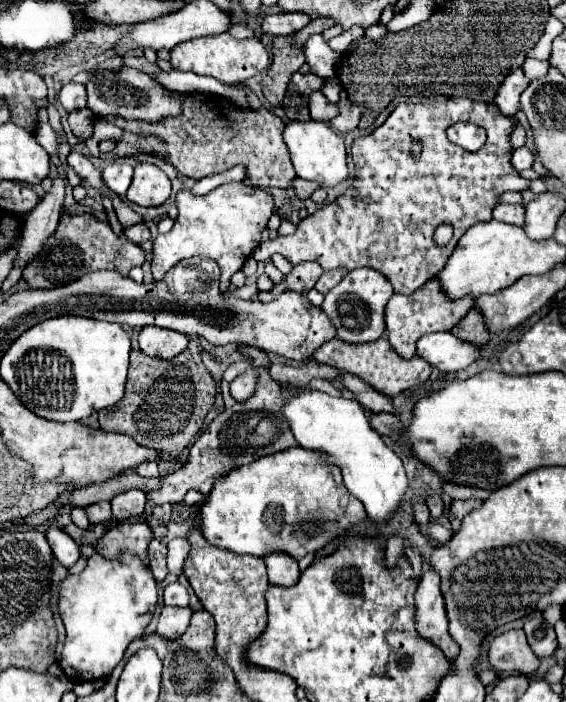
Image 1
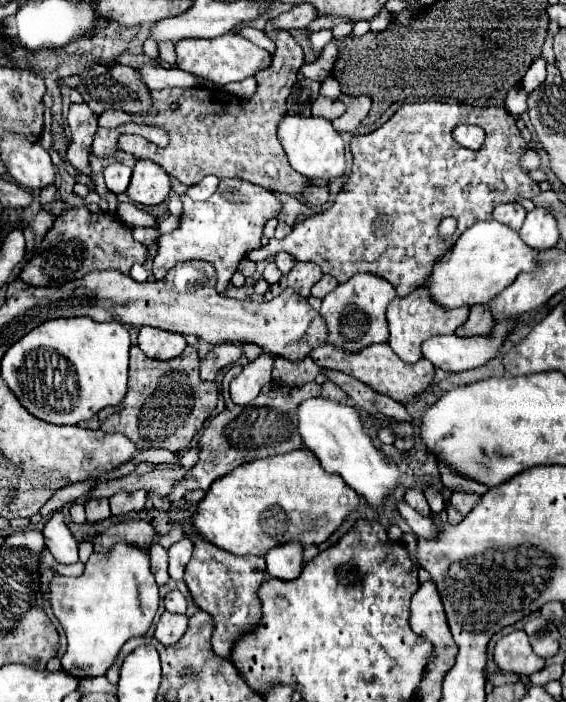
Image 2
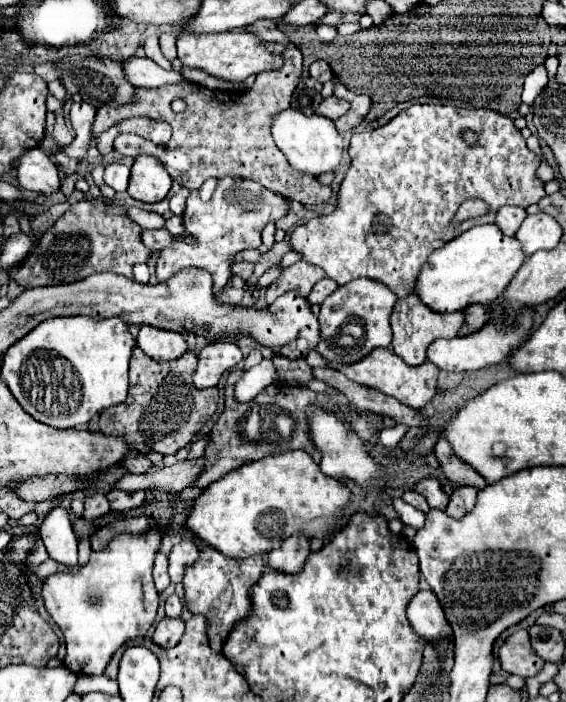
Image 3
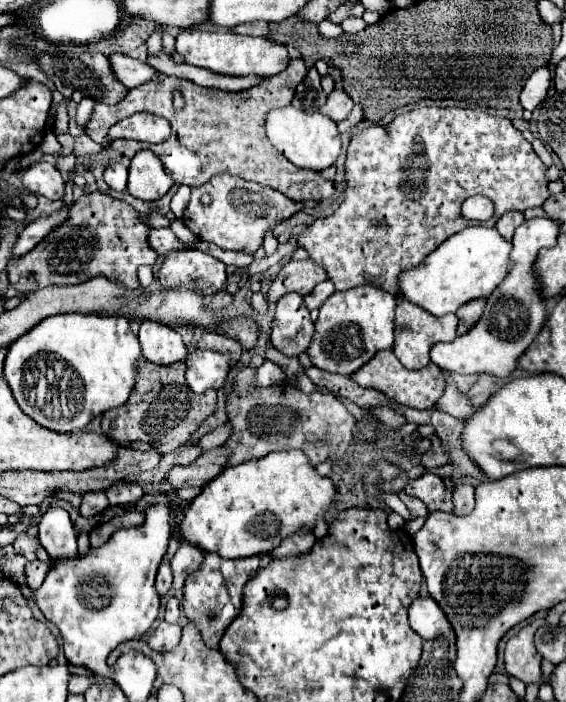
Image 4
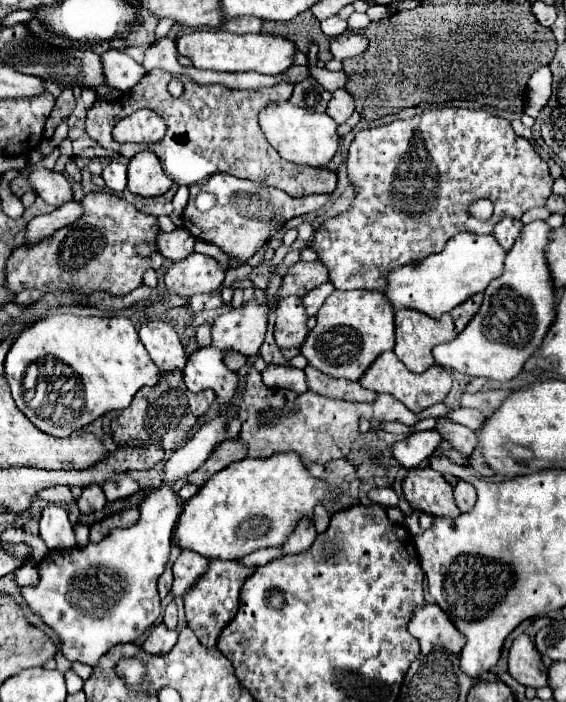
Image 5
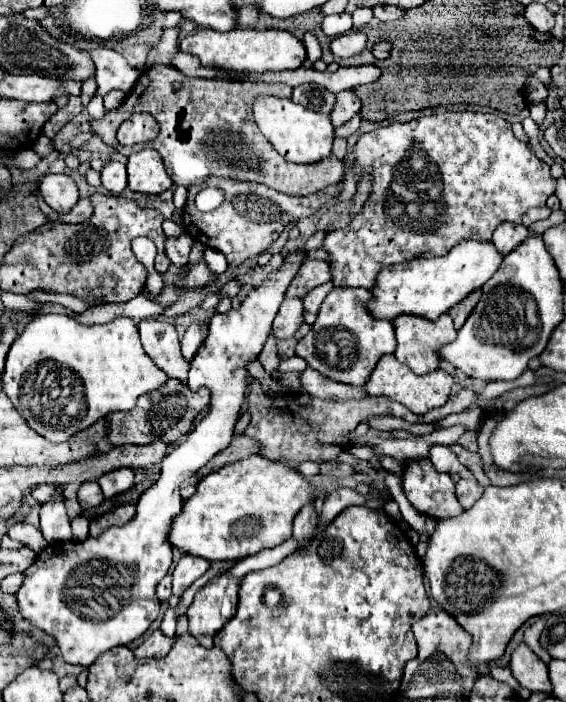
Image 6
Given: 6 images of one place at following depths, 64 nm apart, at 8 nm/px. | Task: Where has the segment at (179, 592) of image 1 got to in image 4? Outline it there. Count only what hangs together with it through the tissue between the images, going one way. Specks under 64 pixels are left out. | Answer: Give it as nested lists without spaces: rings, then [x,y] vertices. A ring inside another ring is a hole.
[[[172,596],[172,598],[168,600],[164,620],[166,620],[168,624],[176,624],[176,622],[178,622],[178,616],[180,616],[180,602],[178,602],[178,600]]]

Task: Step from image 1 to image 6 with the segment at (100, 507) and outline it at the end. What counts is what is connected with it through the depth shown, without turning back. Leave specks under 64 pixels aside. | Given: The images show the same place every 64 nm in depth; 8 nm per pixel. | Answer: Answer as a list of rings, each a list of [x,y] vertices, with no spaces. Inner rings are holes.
[[[84,482],[78,490],[78,502],[80,506],[86,510],[86,508],[94,508],[94,506],[100,506],[104,500],[104,494],[100,492],[100,486],[98,482]]]

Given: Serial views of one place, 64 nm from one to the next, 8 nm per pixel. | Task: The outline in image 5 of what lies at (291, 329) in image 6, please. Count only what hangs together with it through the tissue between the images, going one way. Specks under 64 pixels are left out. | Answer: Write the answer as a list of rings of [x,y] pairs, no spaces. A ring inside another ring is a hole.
[[[288,296],[284,300],[278,300],[276,326],[274,326],[276,344],[280,348],[300,348],[308,336],[306,320],[308,318],[304,312],[302,298]]]

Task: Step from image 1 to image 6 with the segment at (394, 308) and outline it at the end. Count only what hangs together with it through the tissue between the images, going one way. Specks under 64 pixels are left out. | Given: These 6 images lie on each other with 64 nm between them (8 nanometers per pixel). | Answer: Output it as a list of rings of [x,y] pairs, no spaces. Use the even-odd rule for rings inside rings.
[[[442,314],[436,322],[432,320],[426,320],[426,318],[418,318],[418,316],[398,316],[394,322],[392,322],[394,330],[396,330],[396,338],[398,338],[398,348],[394,352],[394,356],[406,364],[414,374],[428,374],[432,370],[436,370],[440,366],[440,356],[438,356],[438,350],[456,340],[456,328],[452,324],[452,318],[448,314]]]

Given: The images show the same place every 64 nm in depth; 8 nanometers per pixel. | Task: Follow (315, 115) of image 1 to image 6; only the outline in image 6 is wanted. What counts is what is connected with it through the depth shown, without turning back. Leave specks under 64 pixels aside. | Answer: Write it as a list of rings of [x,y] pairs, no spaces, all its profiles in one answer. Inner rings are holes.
[[[344,90],[336,94],[336,106],[330,114],[330,120],[334,126],[342,126],[350,118],[354,118],[360,112],[360,98],[352,90]]]

